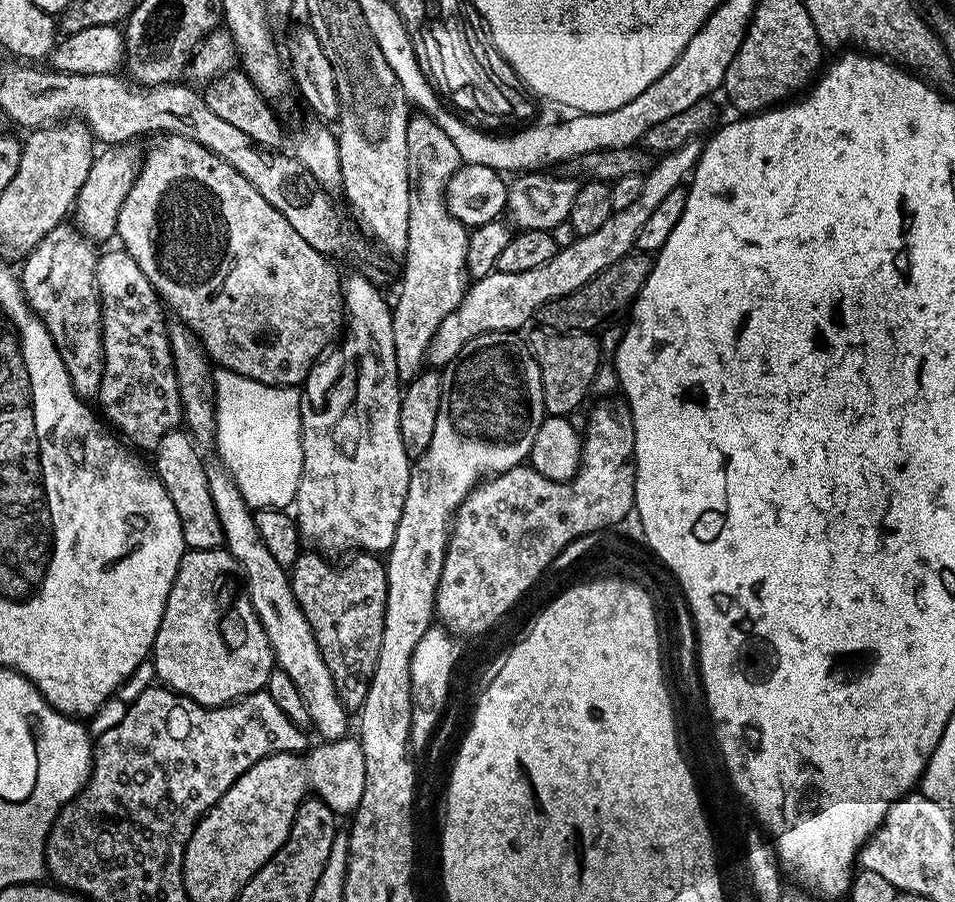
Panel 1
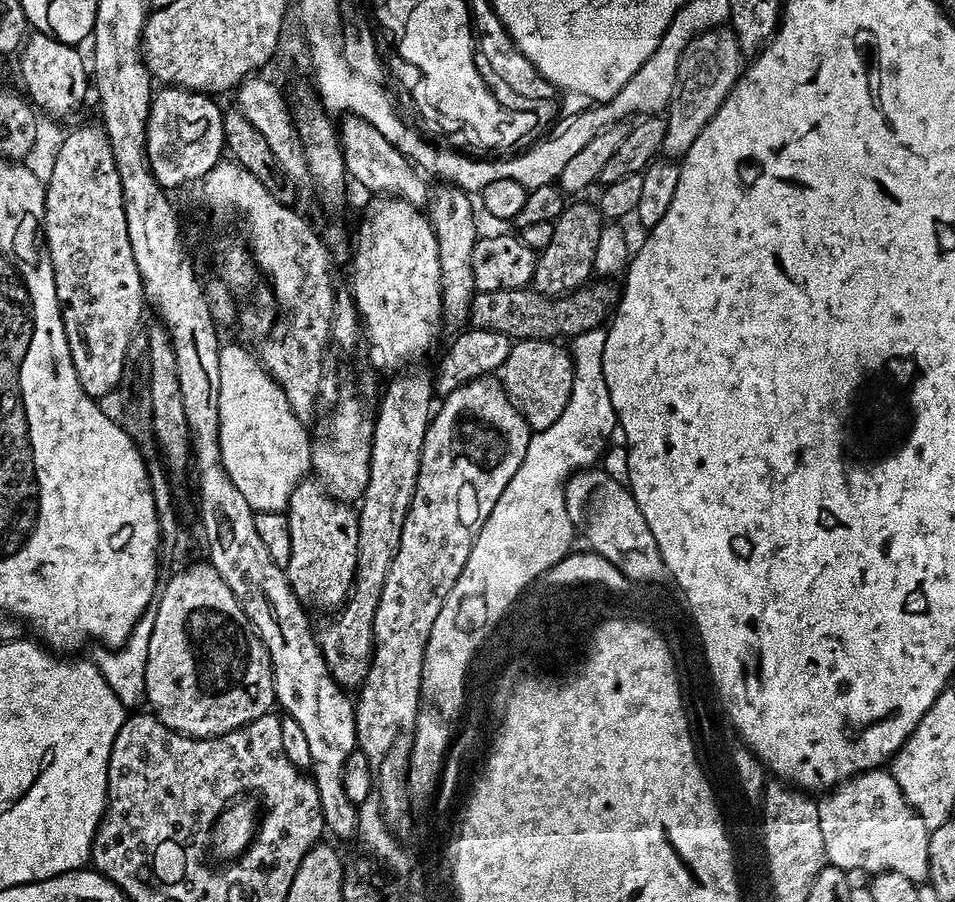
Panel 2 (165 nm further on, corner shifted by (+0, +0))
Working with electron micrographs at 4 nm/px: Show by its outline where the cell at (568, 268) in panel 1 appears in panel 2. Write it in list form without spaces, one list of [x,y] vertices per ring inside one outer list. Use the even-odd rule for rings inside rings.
[[[726,26],[701,32],[687,44],[682,58],[679,59],[676,92],[667,106],[664,118],[667,128],[663,135],[661,153],[667,159],[683,159],[706,123],[718,112],[742,74],[740,59],[742,53],[737,46],[736,36]]]

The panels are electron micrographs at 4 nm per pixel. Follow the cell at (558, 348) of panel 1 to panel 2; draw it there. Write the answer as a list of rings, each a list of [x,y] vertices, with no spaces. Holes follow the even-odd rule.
[[[551,339],[515,341],[498,373],[500,385],[532,432],[541,432],[546,430],[546,426],[554,426],[562,410],[566,410],[566,402],[570,402],[570,386],[574,382],[572,357],[569,349],[560,344],[563,343]]]

